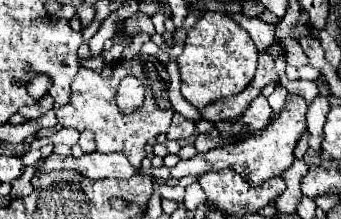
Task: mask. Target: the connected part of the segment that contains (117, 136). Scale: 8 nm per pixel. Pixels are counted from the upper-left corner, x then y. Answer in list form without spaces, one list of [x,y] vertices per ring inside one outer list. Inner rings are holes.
[[[133,58],[127,62],[121,60],[116,63],[113,66],[111,80],[103,80],[97,72],[81,68],[81,72],[75,76],[73,86],[71,86],[69,104],[55,110],[59,126],[93,130],[95,140],[97,140],[97,152],[125,152],[125,156],[133,162],[135,170],[141,168],[141,160],[145,158],[145,144],[149,140],[155,140],[161,132],[167,132],[171,116],[173,116],[173,108],[163,110],[155,102],[151,89],[153,81],[148,78],[146,72],[145,62],[141,58]],[[129,75],[136,76],[146,89],[145,106],[141,110],[137,110],[133,116],[121,114],[119,108],[115,106],[115,90],[117,90],[120,80]]]

